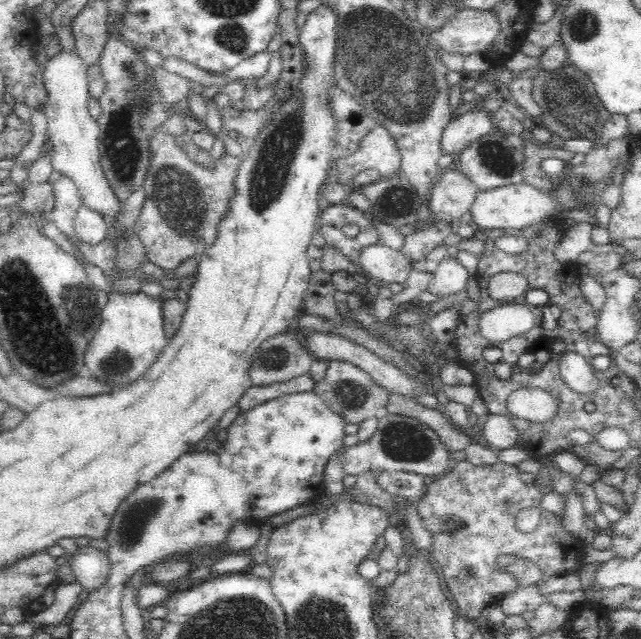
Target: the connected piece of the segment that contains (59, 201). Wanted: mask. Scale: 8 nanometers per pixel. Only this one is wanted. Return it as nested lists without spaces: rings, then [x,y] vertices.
[[[60,173],[51,179],[55,208],[51,216],[55,225],[66,235],[72,236],[72,220],[79,212],[82,202],[78,187]]]

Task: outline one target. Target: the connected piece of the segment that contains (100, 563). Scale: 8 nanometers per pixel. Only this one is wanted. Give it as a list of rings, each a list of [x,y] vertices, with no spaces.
[[[87,545],[78,547],[71,556],[66,562],[73,570],[80,589],[85,588],[89,592],[104,582],[108,574],[105,552]]]

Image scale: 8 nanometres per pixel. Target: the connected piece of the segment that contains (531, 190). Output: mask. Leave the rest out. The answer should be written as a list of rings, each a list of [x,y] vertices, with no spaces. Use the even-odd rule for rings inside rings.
[[[521,181],[516,184],[499,186],[490,190],[477,191],[474,202],[470,206],[470,223],[482,234],[487,230],[521,229],[528,224],[540,222],[546,216],[554,216],[559,210],[547,194]]]

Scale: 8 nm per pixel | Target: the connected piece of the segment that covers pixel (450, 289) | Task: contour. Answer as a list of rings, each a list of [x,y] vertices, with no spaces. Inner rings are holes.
[[[446,256],[433,272],[427,291],[440,299],[450,294],[458,294],[465,289],[468,277],[466,268],[455,257]]]

